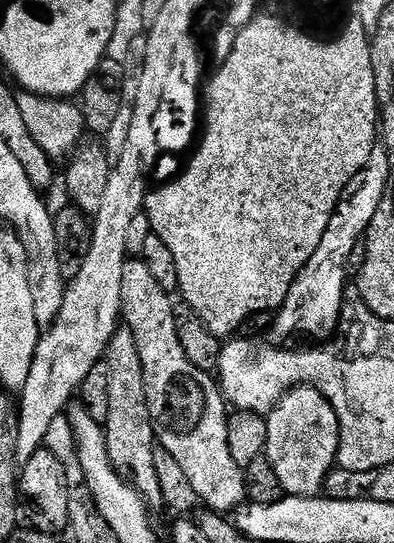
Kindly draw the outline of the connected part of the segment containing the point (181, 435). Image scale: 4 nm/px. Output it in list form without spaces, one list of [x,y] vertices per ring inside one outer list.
[[[126,261],[121,316],[135,336],[139,360],[143,360],[143,380],[160,449],[171,452],[183,464],[191,488],[195,488],[198,499],[204,505],[206,502],[210,511],[233,512],[246,505],[249,483],[246,471],[231,454],[231,406],[222,394],[218,379],[210,371],[197,368],[185,355],[179,342],[175,302],[169,296],[170,291],[155,278],[146,262]]]

